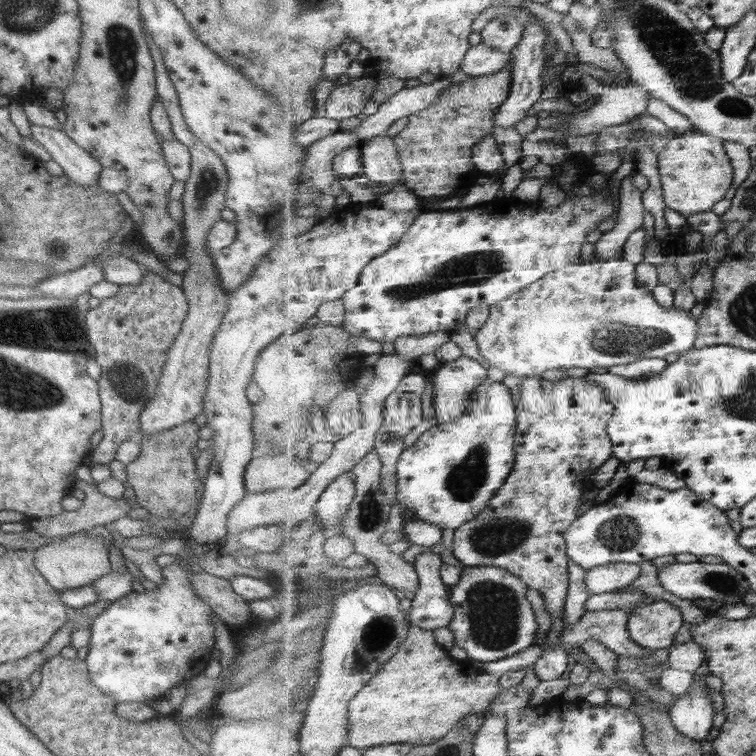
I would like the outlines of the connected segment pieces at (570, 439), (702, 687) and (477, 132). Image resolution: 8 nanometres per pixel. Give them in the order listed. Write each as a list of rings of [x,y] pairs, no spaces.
[[[506,375],[502,380],[502,384],[509,387],[514,398],[517,415],[519,415],[519,426],[517,427],[515,437],[515,464],[506,482],[501,485],[501,488],[495,493],[495,496],[491,498],[490,501],[487,501],[487,506],[475,518],[468,520],[464,525],[456,528],[453,536],[453,553],[462,566],[465,567],[478,567],[483,565],[503,567],[505,570],[519,575],[527,583],[529,588],[537,590],[544,597],[545,608],[552,619],[552,626],[548,632],[550,639],[547,642],[550,643],[550,645],[546,648],[545,655],[534,664],[534,669],[539,680],[555,680],[561,678],[563,672],[569,668],[569,660],[571,660],[572,657],[565,648],[561,647],[561,644],[552,643],[556,637],[563,635],[565,628],[567,628],[567,624],[565,624],[563,620],[565,602],[567,602],[567,588],[569,588],[570,556],[566,553],[568,549],[566,532],[570,529],[570,526],[578,520],[577,512],[579,512],[579,505],[583,504],[581,498],[583,498],[583,494],[589,490],[589,486],[593,484],[591,480],[581,480],[581,478],[589,478],[589,472],[591,472],[593,466],[595,466],[595,470],[597,470],[597,468],[601,468],[611,456],[614,456],[614,446],[607,426],[609,426],[609,421],[613,419],[615,414],[615,405],[610,401],[610,398],[607,396],[607,391],[604,388],[601,388],[596,382],[589,380],[585,376],[577,378],[566,377],[559,381],[547,381],[539,376],[519,378],[518,376]]]
[[[695,680],[691,690],[683,694],[669,708],[675,728],[689,738],[700,743],[714,728],[716,717],[713,707],[713,691],[707,686],[707,680]]]
[[[512,53],[508,65],[495,75],[471,77],[452,85],[441,93],[431,108],[422,110],[409,117],[407,127],[395,137],[399,156],[403,164],[405,184],[409,185],[417,197],[435,197],[445,200],[458,195],[459,190],[466,192],[481,177],[473,162],[473,150],[483,137],[494,135],[496,116],[501,105],[510,97],[512,87]]]

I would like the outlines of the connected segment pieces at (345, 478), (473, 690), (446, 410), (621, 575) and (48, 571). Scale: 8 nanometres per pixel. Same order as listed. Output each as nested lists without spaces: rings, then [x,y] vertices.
[[[350,473],[338,476],[319,498],[316,516],[329,535],[342,533],[342,520],[356,493],[356,482]]]
[[[412,626],[407,641],[403,642],[398,654],[351,701],[349,745],[363,752],[386,744],[413,744],[415,747],[431,745],[445,738],[465,717],[488,715],[503,687],[499,676],[482,671],[471,661],[451,658],[449,651],[439,646],[433,631]]]
[[[465,357],[442,363],[435,371],[432,407],[437,424],[459,421],[471,404],[472,396],[487,377],[487,368]]]
[[[617,562],[592,568],[585,574],[585,585],[590,594],[615,592],[631,586],[641,576],[639,564]]]
[[[92,531],[88,536],[79,536],[75,533],[55,542],[48,542],[45,546],[33,550],[34,567],[47,581],[52,592],[59,593],[70,588],[91,585],[94,580],[111,571],[103,541],[99,533]]]

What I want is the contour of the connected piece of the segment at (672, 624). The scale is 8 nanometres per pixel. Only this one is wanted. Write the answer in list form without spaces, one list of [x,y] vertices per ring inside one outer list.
[[[660,600],[634,608],[628,624],[634,642],[649,650],[670,649],[675,645],[675,637],[686,624],[677,606]]]

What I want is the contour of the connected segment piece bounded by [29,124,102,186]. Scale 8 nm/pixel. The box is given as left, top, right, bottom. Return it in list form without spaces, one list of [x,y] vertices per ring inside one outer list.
[[[30,124],[31,140],[40,144],[63,170],[63,175],[83,186],[97,185],[102,167],[83,148],[79,148],[63,134],[44,126]]]

